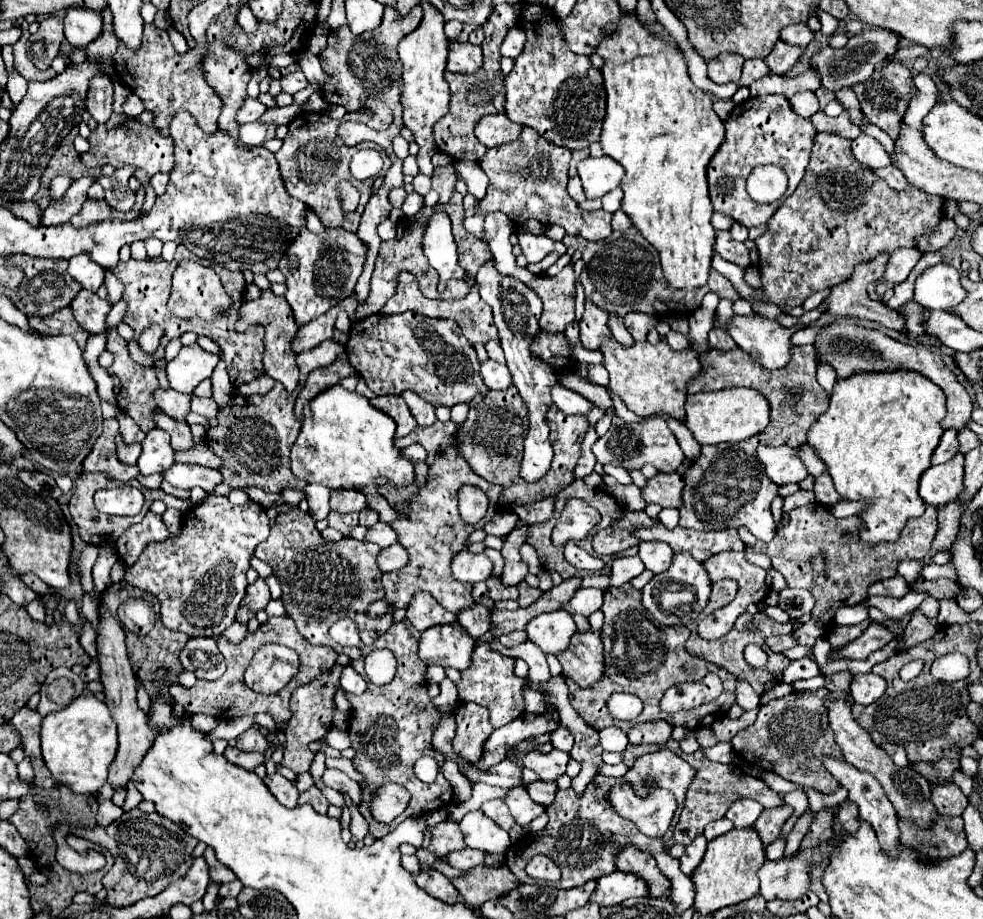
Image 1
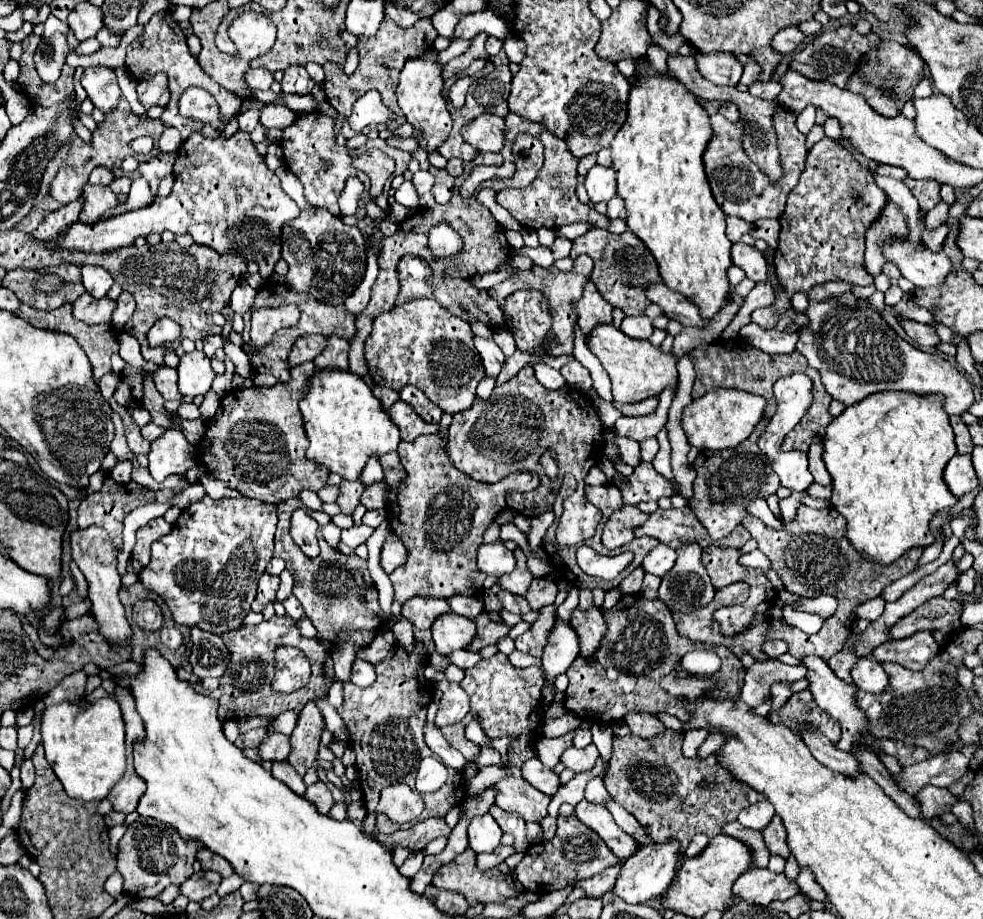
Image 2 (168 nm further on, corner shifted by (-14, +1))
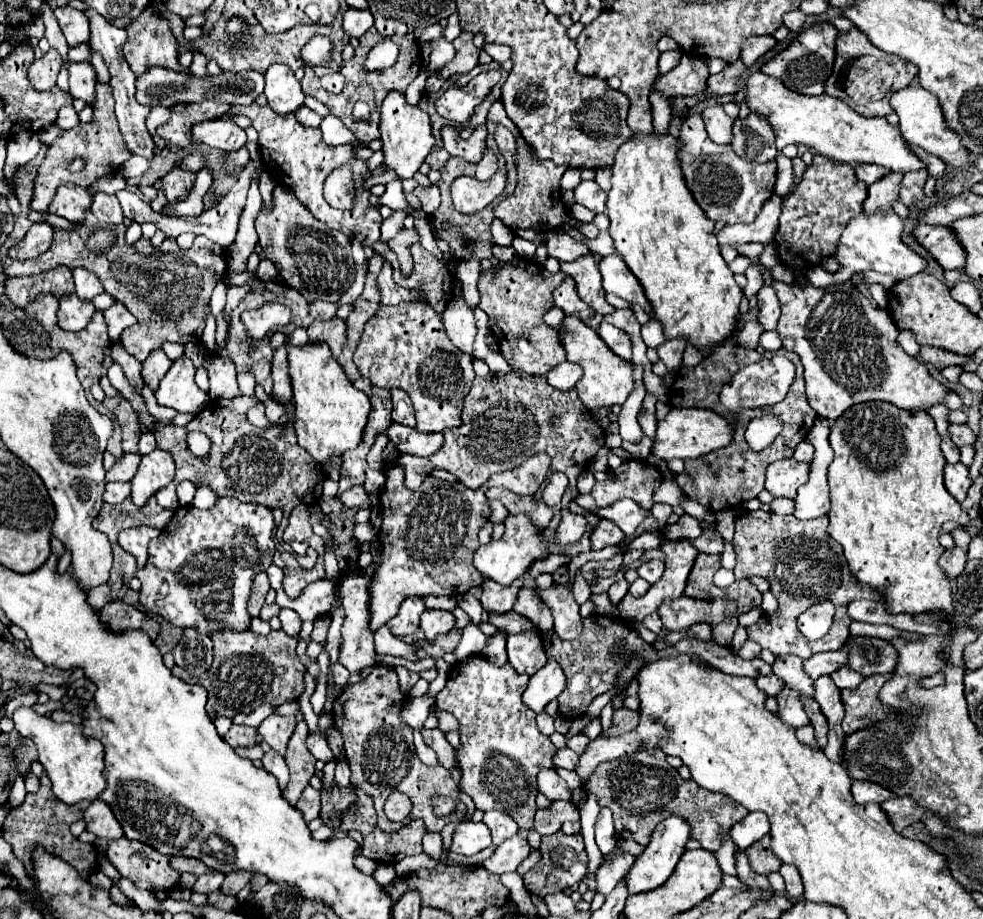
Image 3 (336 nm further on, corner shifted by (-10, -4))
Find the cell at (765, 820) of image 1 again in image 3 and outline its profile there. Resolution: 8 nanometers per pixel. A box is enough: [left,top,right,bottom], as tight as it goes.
[746,835,782,875]

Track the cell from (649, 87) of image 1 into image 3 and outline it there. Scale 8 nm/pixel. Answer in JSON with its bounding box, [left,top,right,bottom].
[606,133,742,351]

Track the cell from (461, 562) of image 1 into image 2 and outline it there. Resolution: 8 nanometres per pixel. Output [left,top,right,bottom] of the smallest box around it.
[478,540,516,576]

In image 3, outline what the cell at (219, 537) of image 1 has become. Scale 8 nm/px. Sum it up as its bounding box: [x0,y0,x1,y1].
[136,499,274,635]

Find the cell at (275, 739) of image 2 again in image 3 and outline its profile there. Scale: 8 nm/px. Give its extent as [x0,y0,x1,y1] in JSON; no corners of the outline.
[258,715,294,757]

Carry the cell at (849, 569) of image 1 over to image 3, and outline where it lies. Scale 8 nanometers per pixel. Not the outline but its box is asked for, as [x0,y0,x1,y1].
[734,509,884,659]

